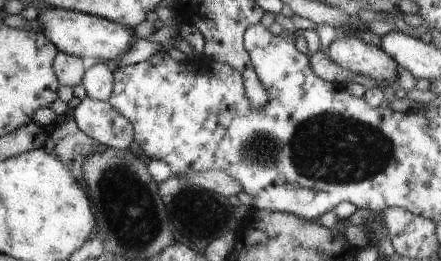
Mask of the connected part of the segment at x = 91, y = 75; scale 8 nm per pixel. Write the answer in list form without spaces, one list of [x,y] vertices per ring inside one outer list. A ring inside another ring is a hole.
[[[92,61],[87,65],[82,79],[82,86],[92,100],[108,101],[112,94],[113,69],[103,61]]]

